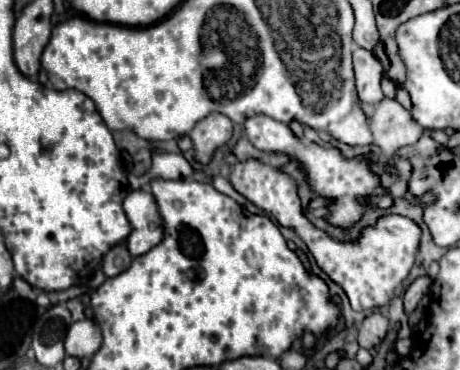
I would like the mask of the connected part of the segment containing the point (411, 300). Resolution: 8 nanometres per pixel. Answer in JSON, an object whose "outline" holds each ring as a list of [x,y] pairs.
{"outline":[[[429,274],[419,276],[419,278],[415,278],[415,280],[411,282],[411,286],[407,288],[407,292],[405,292],[405,296],[403,296],[403,300],[405,300],[405,312],[407,312],[407,314],[411,314],[411,312],[415,310],[415,306],[419,304],[419,300],[431,290],[431,284],[433,284],[433,280],[431,280]]]}

